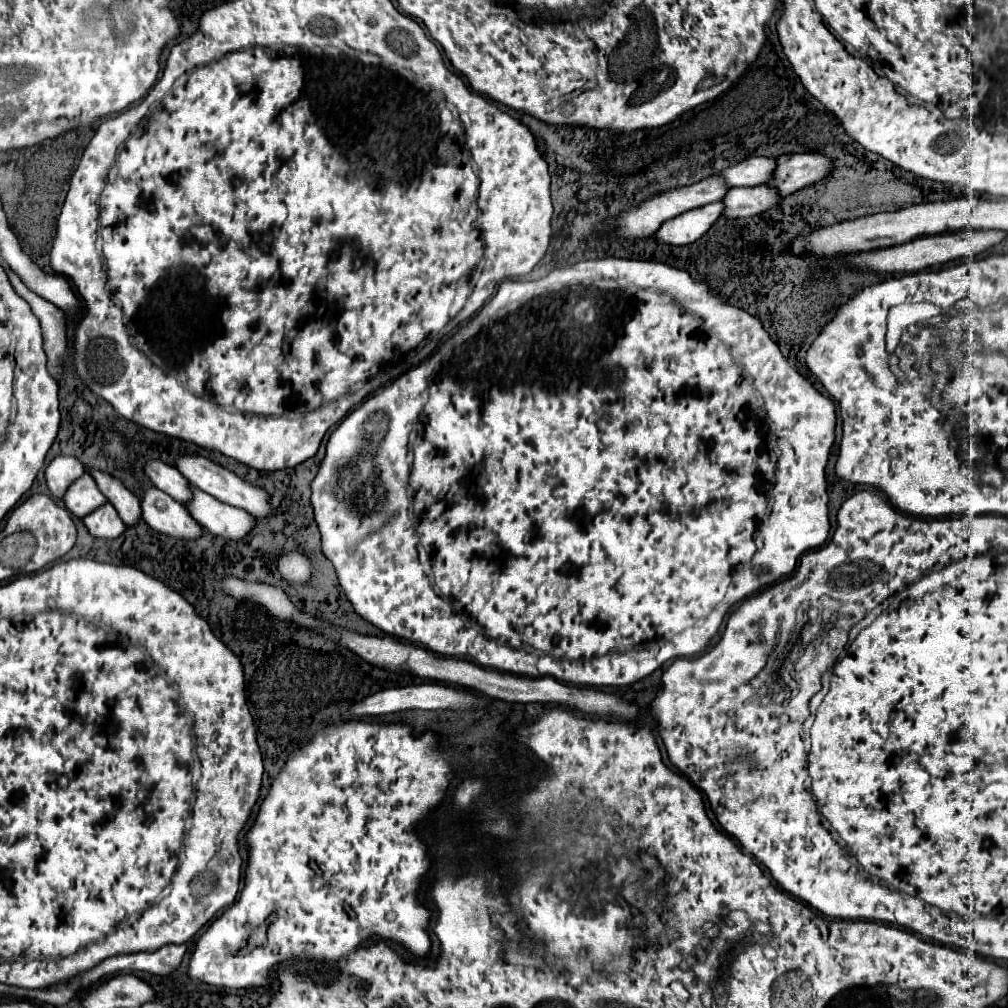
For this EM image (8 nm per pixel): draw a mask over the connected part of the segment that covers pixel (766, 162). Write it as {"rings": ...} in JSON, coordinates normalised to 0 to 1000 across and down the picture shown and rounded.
{"rings":[[[751,155],[751,157],[741,157],[739,161],[731,161],[719,169],[711,171],[709,175],[717,177],[717,181],[721,181],[723,187],[727,187],[727,185],[753,185],[765,177],[767,167],[769,167],[767,157]]]}

